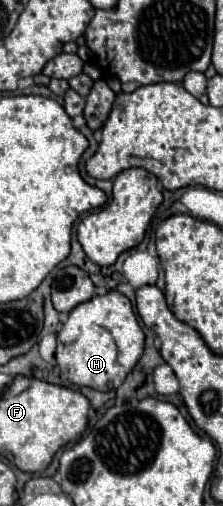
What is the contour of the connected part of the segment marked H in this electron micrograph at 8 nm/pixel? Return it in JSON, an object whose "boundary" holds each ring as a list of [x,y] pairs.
{"boundary":[[[111,290],[103,296],[95,296],[79,306],[75,306],[69,312],[67,322],[63,324],[63,328],[57,332],[57,364],[61,368],[61,376],[67,378],[69,382],[77,384],[77,386],[89,386],[93,390],[115,390],[123,384],[123,380],[127,378],[127,374],[133,370],[133,366],[137,364],[137,360],[141,358],[145,350],[145,334],[137,322],[137,316],[133,312],[133,306],[129,302],[129,298],[117,290]]]}

